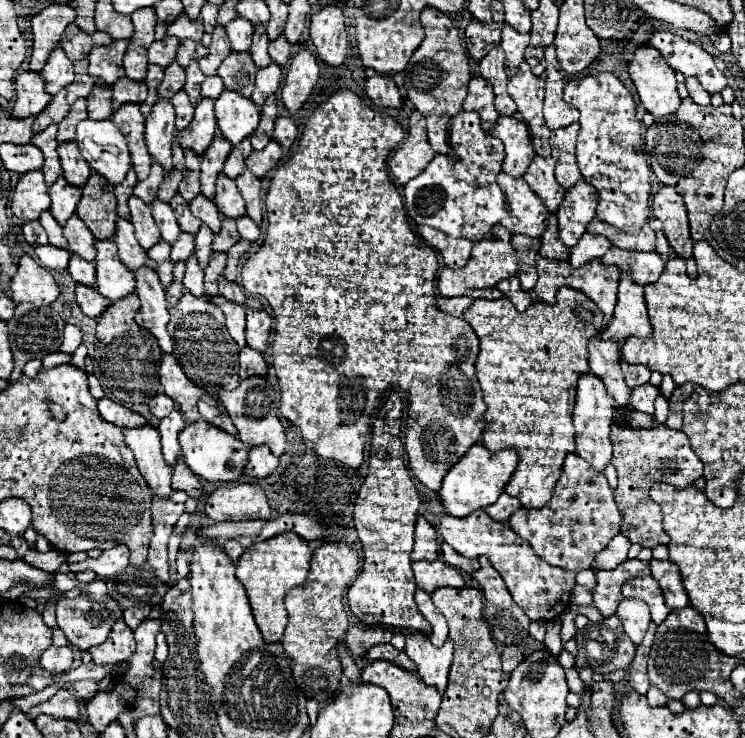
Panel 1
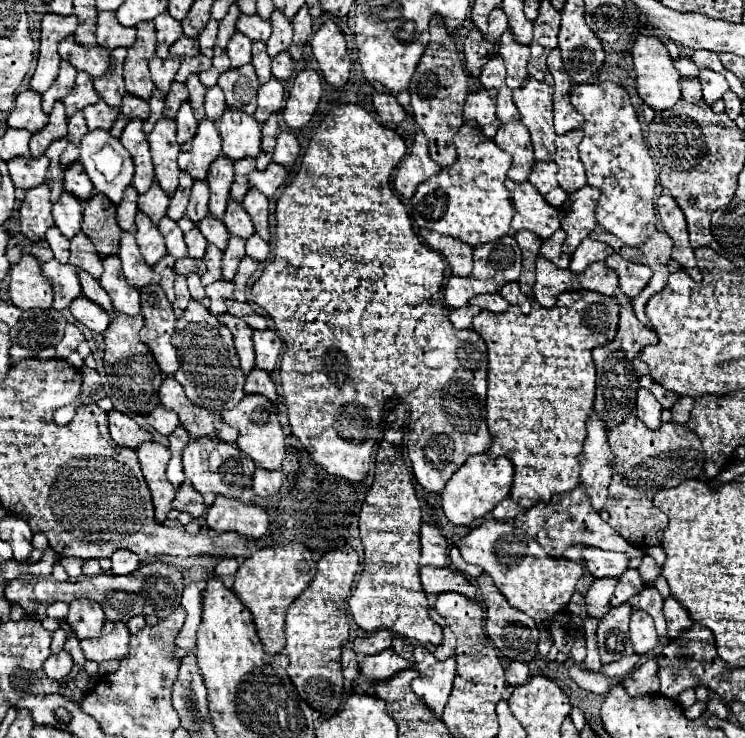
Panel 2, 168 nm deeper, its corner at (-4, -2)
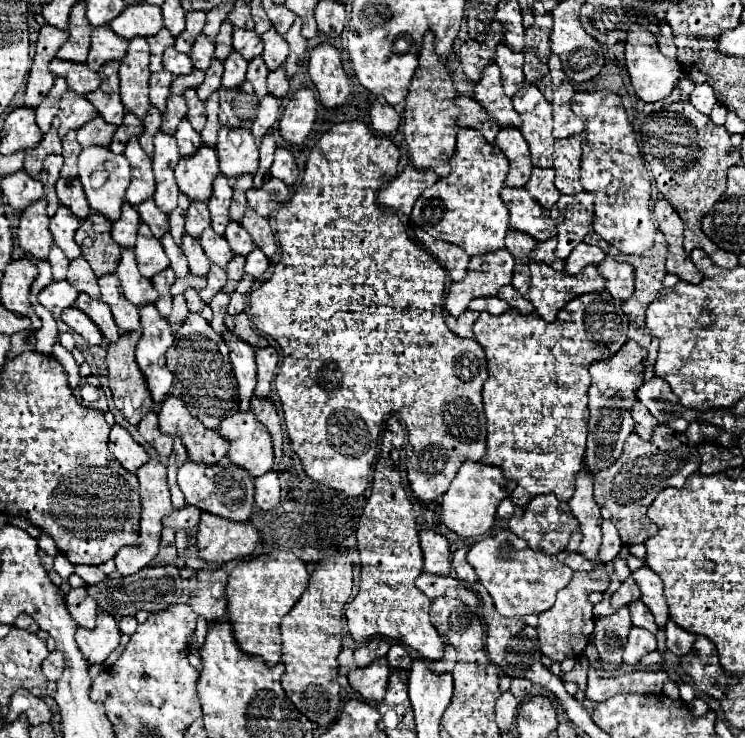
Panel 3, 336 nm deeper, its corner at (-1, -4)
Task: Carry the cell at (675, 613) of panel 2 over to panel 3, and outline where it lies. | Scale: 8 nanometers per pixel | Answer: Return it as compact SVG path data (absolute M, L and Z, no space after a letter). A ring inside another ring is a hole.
M668 621L666 625L666 643L668 643L668 651L682 657L686 655L686 651L690 651L690 647L694 645L694 635L680 629L674 621Z

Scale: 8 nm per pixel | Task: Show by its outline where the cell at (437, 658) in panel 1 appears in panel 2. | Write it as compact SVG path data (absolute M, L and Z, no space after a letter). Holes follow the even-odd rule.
M421 645L415 647L413 657L415 657L415 669L419 671L419 677L411 681L411 687L417 693L417 697L421 697L439 717L453 689L455 657L439 661L433 657L429 649Z

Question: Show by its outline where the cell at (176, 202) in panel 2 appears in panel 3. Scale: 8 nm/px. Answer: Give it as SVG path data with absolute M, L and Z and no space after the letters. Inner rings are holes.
M176 207L176 209L170 213L168 221L170 221L170 235L172 235L174 241L180 245L182 235L184 235L184 211Z

